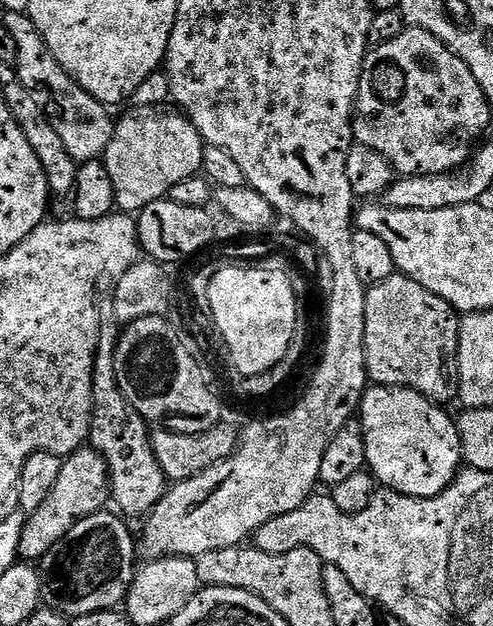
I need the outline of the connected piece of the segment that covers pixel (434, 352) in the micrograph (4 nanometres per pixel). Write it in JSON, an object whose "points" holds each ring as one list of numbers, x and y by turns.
{"points":[[396,273,384,283,372,286,365,301,365,341,367,377,380,387,406,387,421,393,436,405,447,405,459,394,459,319,455,308,429,293,420,283]]}

